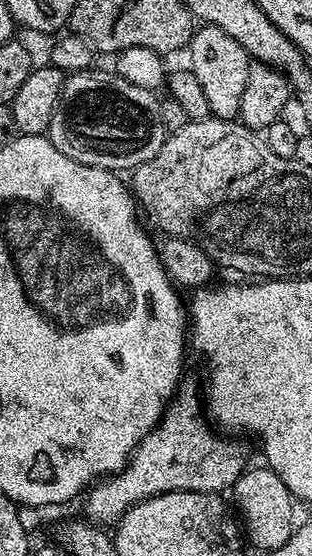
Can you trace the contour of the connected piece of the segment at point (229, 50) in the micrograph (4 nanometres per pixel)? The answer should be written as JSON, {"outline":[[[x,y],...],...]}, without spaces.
{"outline":[[[203,24],[196,27],[195,35],[191,37],[190,52],[189,70],[197,82],[201,82],[201,90],[205,90],[211,116],[217,120],[236,119],[241,106],[241,94],[245,94],[245,78],[249,78],[249,66],[253,63],[241,42],[237,42],[237,38],[229,38],[229,34],[217,26]]]}

